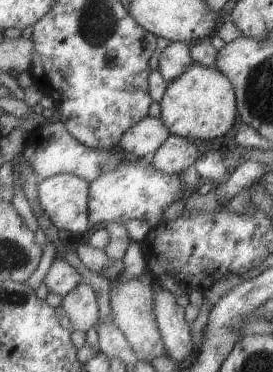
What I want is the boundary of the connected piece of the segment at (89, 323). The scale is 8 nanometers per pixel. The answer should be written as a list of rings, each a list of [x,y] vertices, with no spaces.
[[[80,282],[63,297],[62,306],[74,331],[86,333],[89,328],[98,324],[99,304],[91,285]]]

